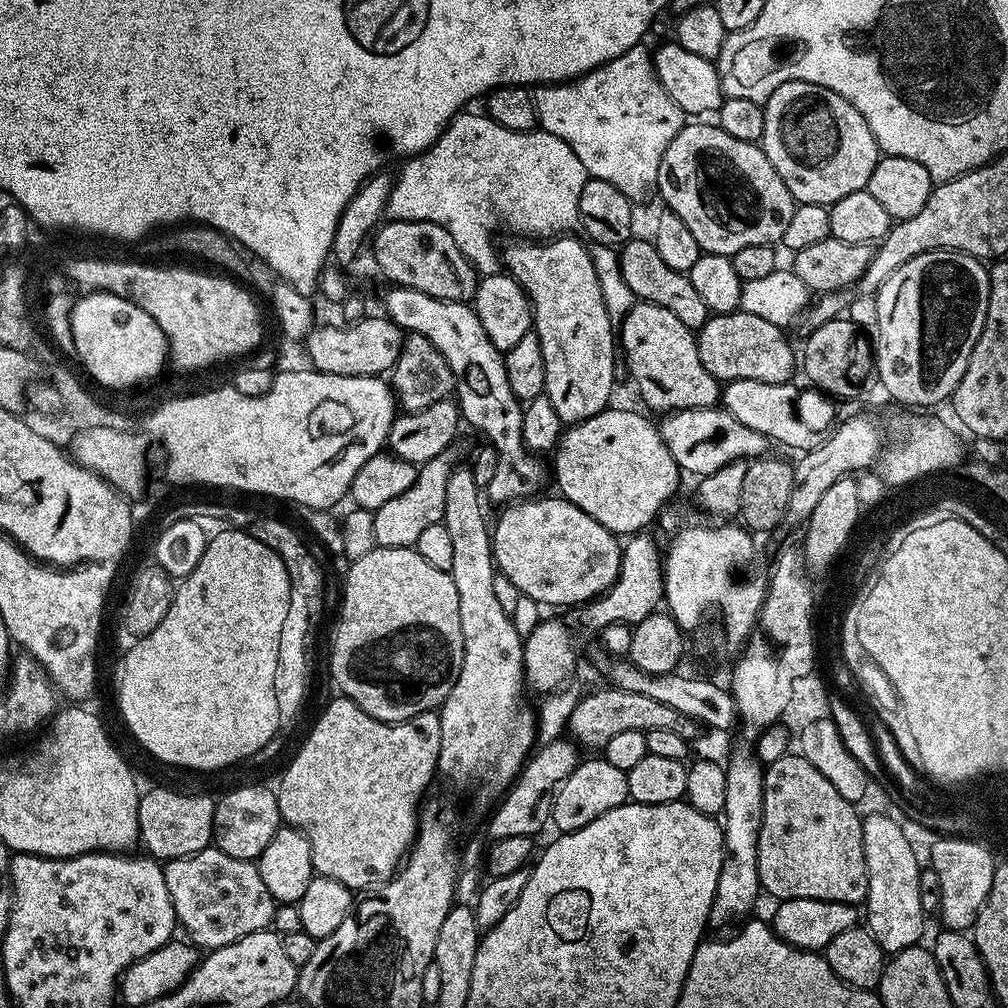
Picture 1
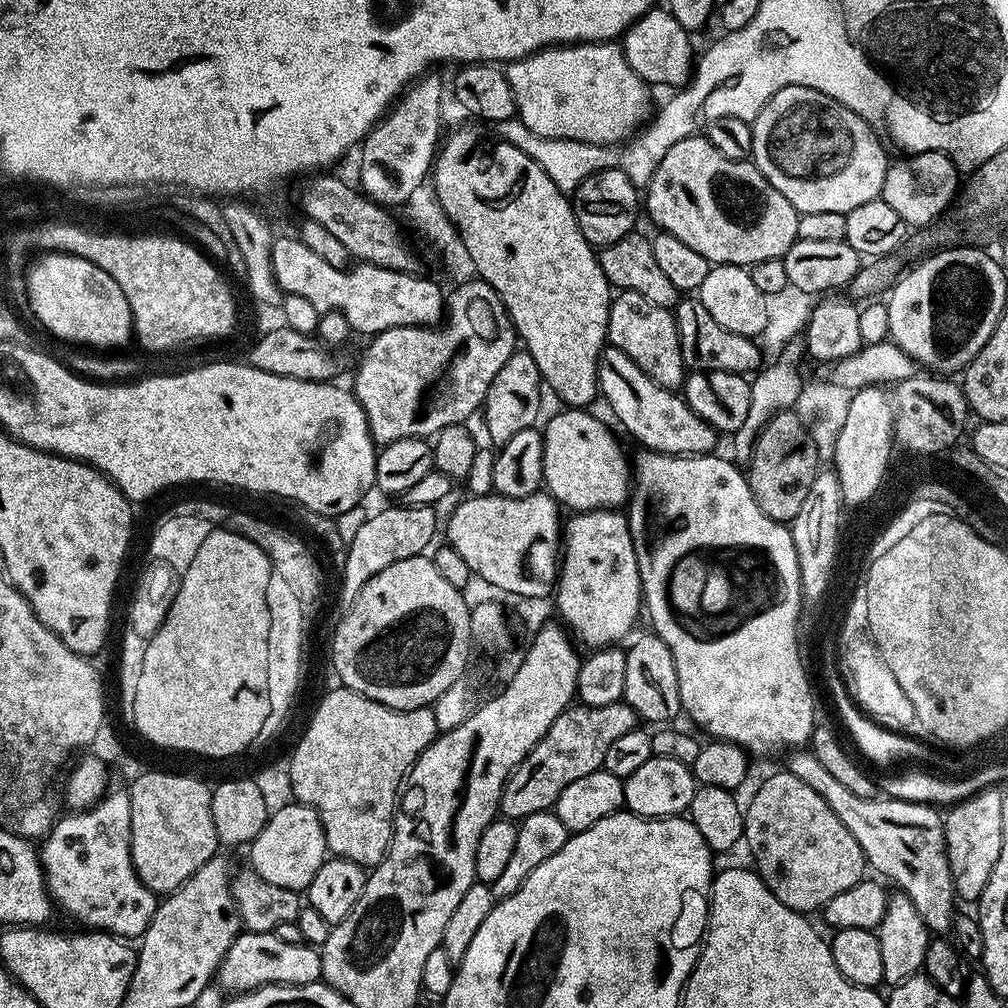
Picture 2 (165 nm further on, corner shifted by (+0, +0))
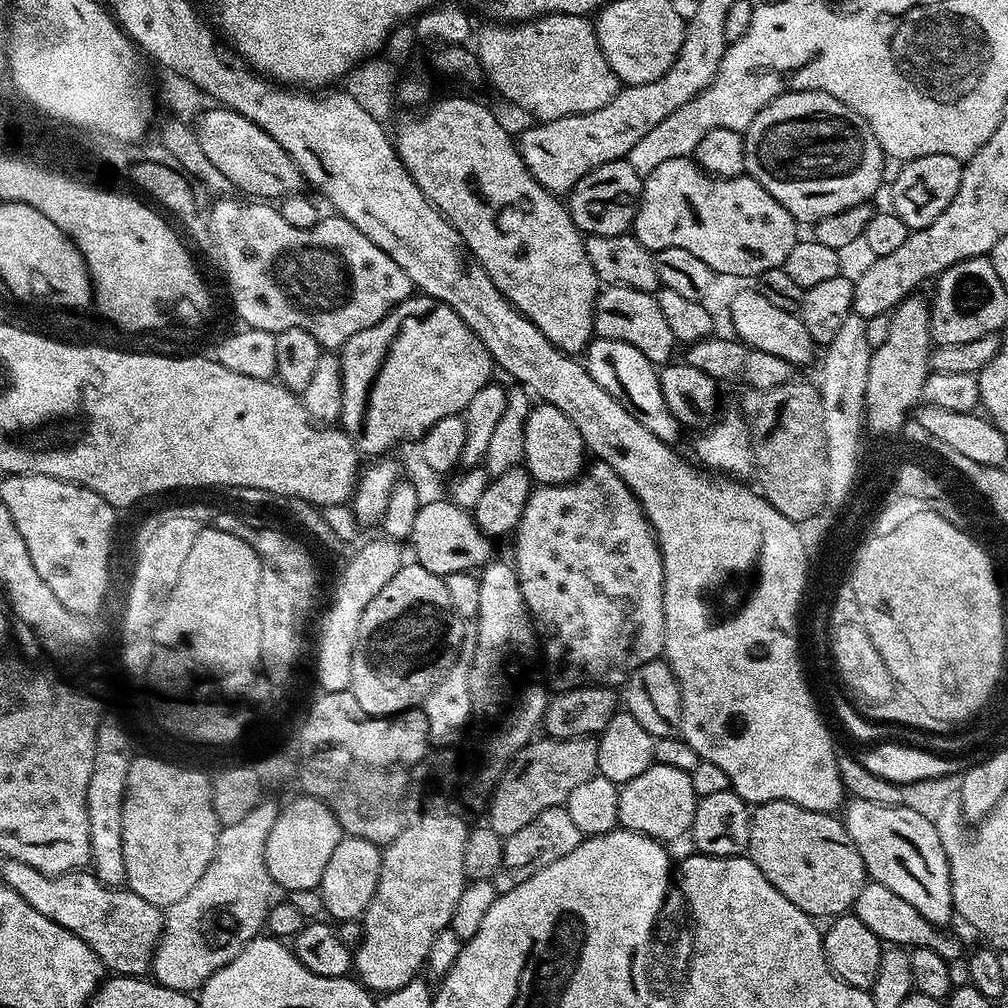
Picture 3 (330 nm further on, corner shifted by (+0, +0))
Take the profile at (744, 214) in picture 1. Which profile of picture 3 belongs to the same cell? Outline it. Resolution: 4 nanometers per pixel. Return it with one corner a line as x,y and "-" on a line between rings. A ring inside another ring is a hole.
683,156
682,158
670,158
670,162
662,162
662,166
658,166
658,170
654,170
648,176
643,177
643,182
644,193
640,195
636,221
632,223
631,231
634,233
636,240
642,242
642,246
646,246
654,254
667,248
690,250
690,254
694,254
697,258
702,258
702,262
706,262
706,266
710,266
712,271
720,276
722,274
724,276
749,276
749,278
755,278
762,274
762,270
781,267
786,262
786,254
790,254
790,250
796,245
798,239
798,233
796,233
796,228
798,228
797,220
752,176
747,174
726,177
712,176
708,172
703,172
695,159

